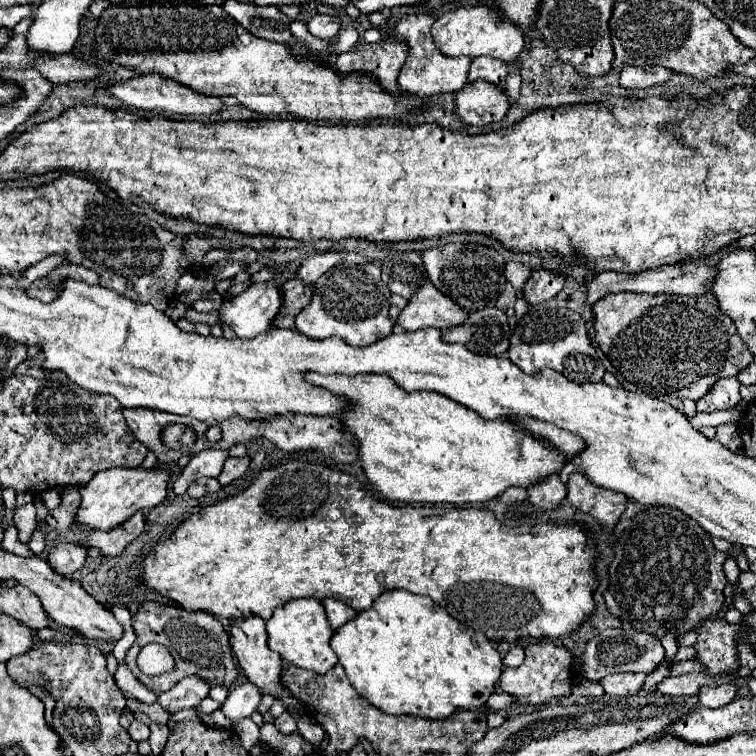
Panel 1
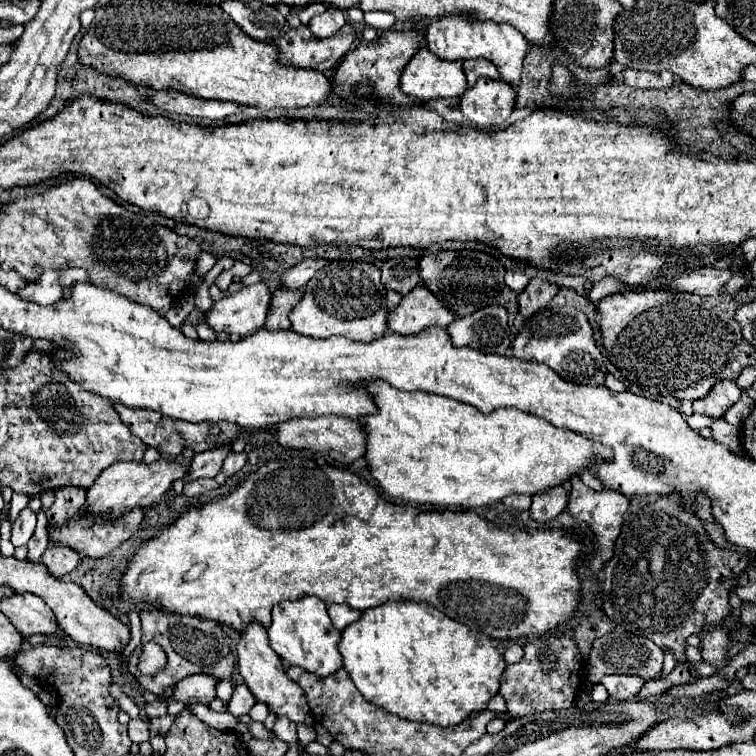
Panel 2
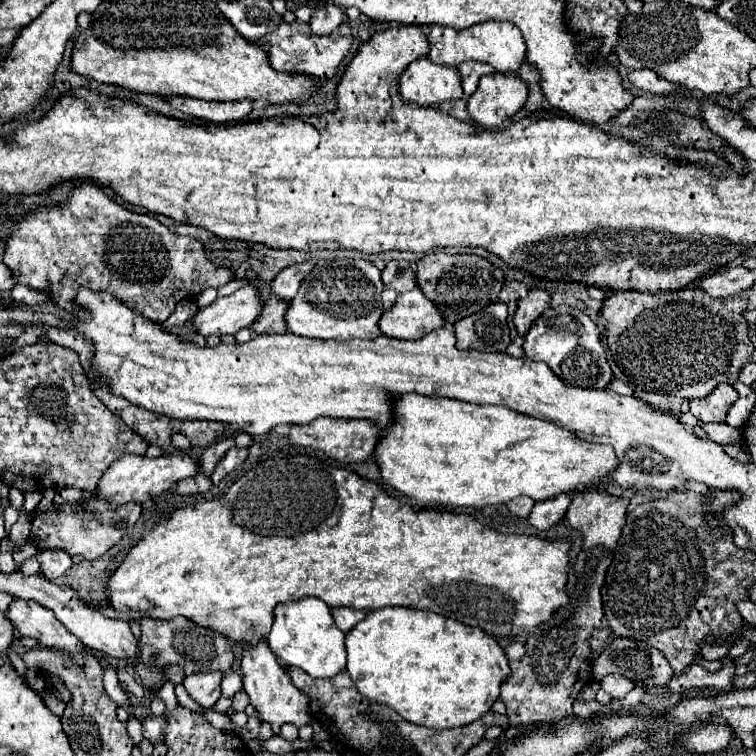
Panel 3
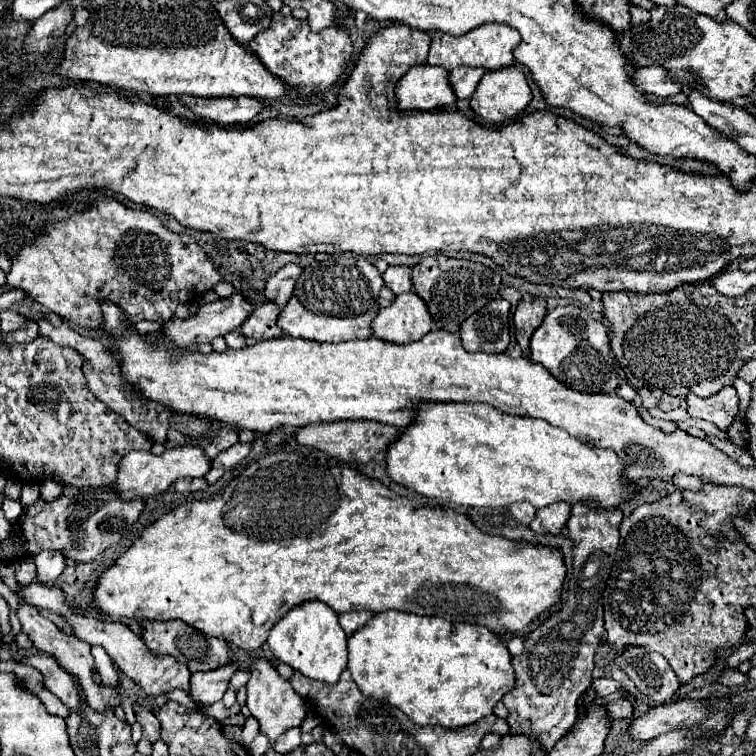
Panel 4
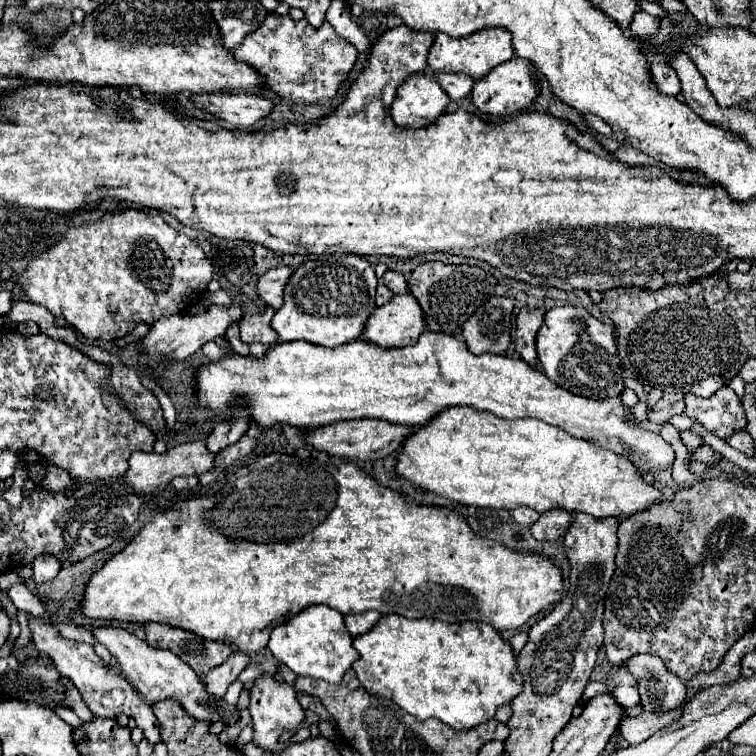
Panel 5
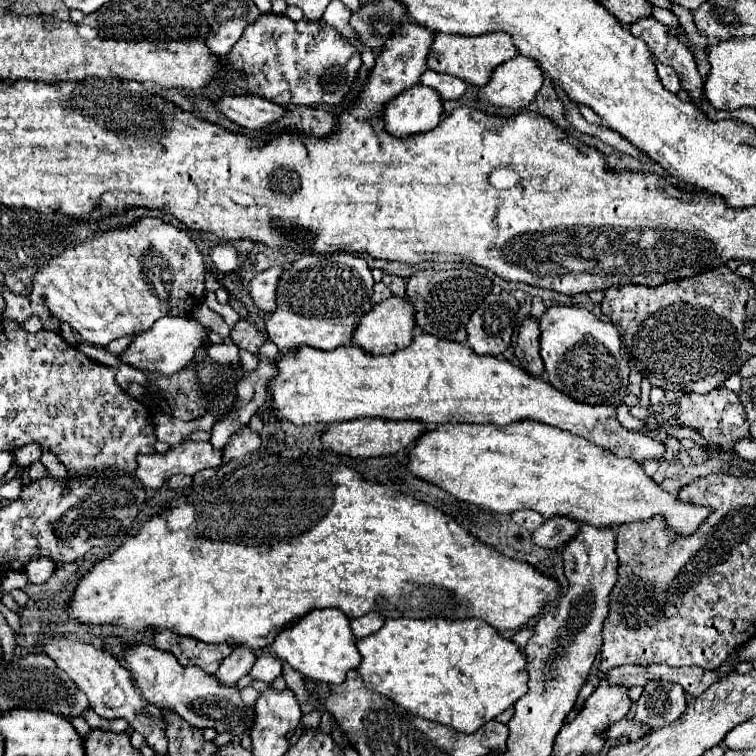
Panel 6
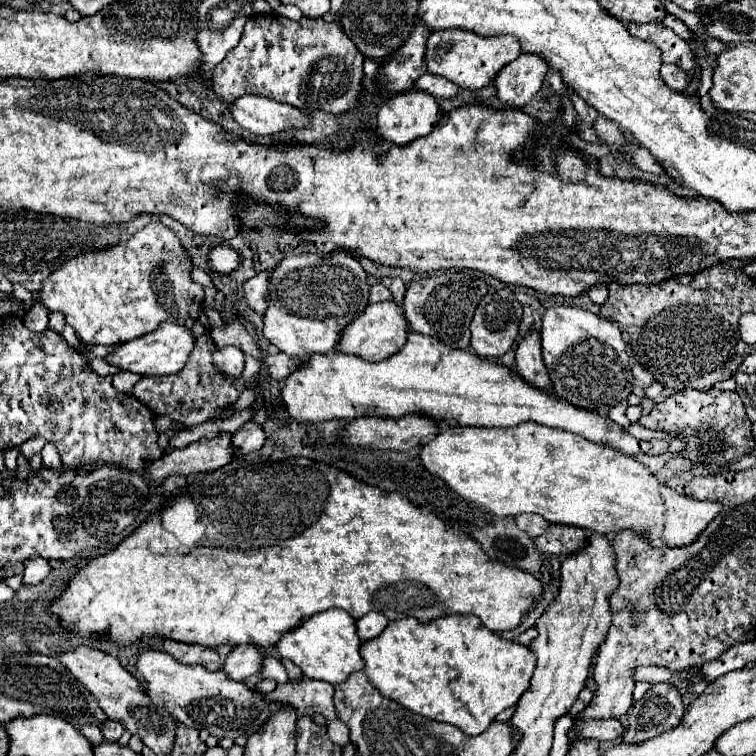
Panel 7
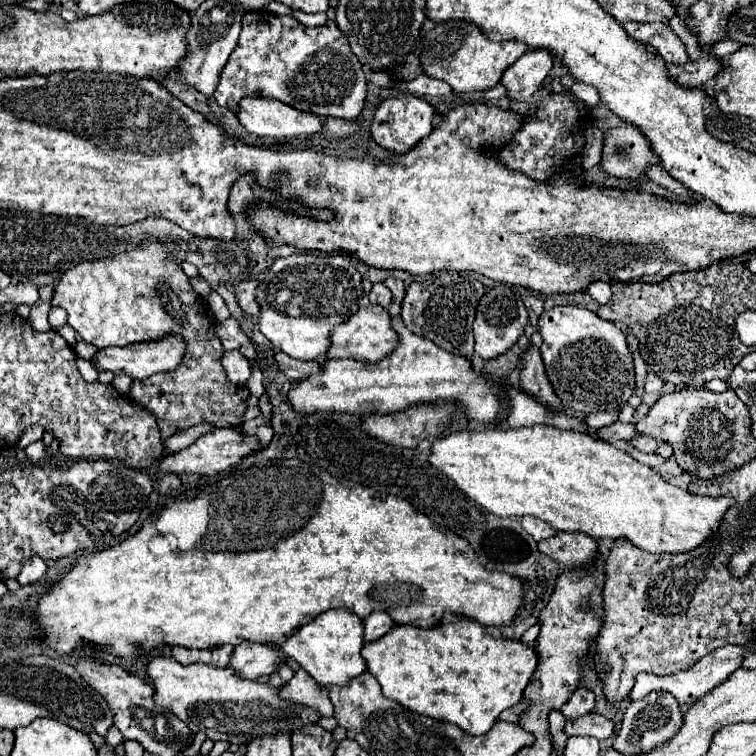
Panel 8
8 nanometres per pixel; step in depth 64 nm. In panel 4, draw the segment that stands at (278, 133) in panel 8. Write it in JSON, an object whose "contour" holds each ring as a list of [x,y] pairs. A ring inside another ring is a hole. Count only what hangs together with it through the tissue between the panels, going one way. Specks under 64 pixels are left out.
{"contour":[[[182,96],[182,104],[198,116],[208,116],[220,126],[248,126],[264,108],[264,102],[250,96],[198,98]]]}

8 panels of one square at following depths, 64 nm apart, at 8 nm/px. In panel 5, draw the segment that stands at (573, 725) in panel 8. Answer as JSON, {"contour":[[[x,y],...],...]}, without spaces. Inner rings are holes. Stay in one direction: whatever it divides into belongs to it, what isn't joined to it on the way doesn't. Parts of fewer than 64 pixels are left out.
{"contour":[[[682,708],[672,712],[672,714],[650,714],[650,712],[642,712],[634,718],[626,716],[620,724],[618,724],[618,732],[622,738],[626,738],[630,744],[638,744],[644,742],[646,738],[650,738],[652,734],[656,734],[660,730],[660,726],[668,726],[672,720],[676,720],[680,716]]]}

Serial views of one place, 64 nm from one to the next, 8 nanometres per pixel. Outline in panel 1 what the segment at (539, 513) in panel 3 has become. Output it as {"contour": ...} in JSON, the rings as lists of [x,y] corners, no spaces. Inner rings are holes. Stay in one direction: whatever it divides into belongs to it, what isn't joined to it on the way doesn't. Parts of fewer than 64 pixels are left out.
{"contour":[[[548,476],[544,484],[536,484],[536,488],[528,488],[528,500],[540,510],[556,510],[566,498],[566,486],[558,476]]]}

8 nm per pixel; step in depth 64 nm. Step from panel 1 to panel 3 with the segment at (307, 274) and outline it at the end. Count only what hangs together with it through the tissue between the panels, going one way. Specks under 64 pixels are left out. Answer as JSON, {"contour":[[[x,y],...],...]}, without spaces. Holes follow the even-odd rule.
{"contour":[[[304,262],[304,264],[292,264],[288,268],[284,268],[274,280],[272,280],[272,294],[284,302],[292,300],[292,296],[296,296],[298,288],[300,288],[300,280],[304,280],[304,276],[312,270],[312,262]]]}

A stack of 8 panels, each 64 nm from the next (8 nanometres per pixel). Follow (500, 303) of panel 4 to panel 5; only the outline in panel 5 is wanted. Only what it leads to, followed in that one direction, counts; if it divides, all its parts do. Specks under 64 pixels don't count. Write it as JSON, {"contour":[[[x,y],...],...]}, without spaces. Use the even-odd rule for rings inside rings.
{"contour":[[[506,296],[490,298],[464,324],[464,340],[472,354],[504,354],[510,346],[514,300]]]}

